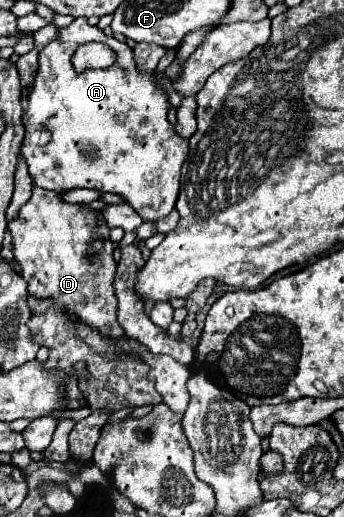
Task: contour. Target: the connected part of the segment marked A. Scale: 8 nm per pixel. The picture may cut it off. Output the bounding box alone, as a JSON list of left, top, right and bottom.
[22,18,188,220]

